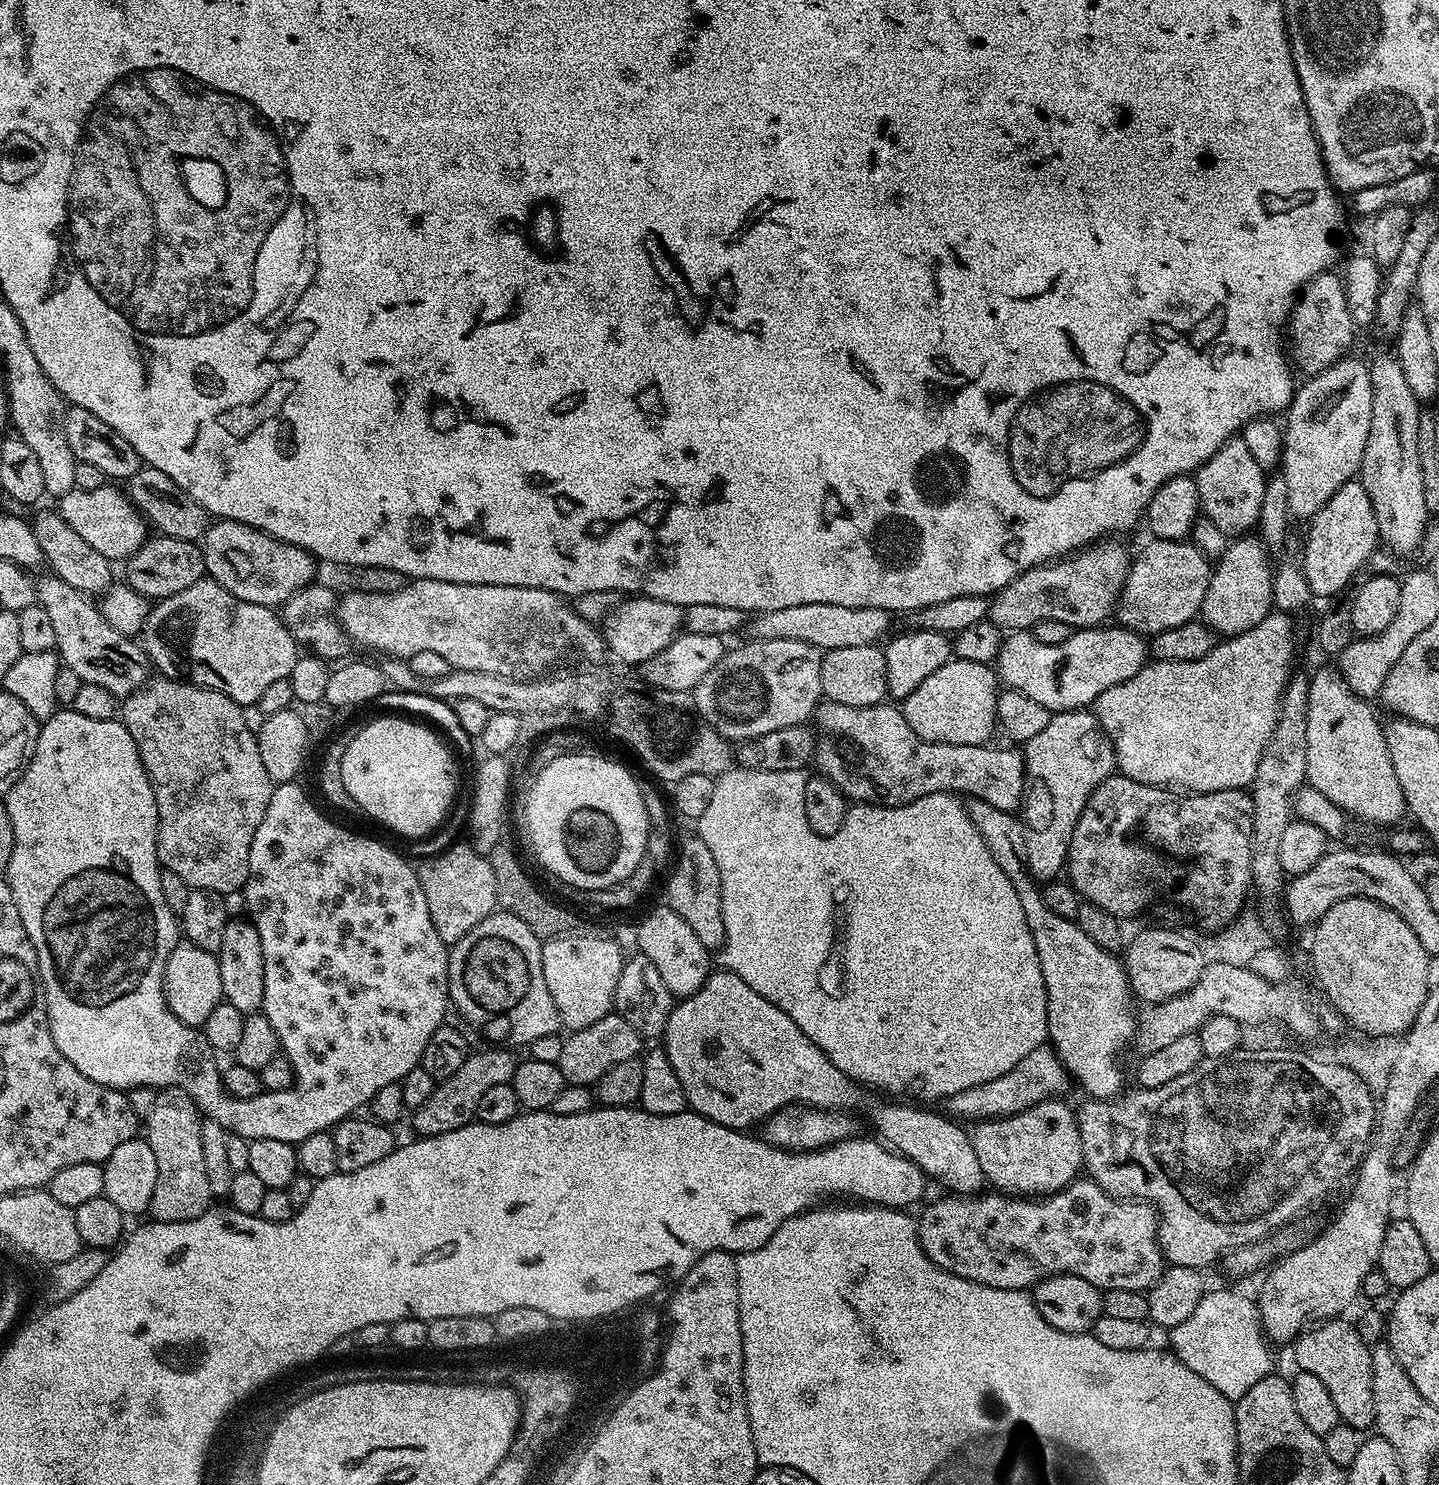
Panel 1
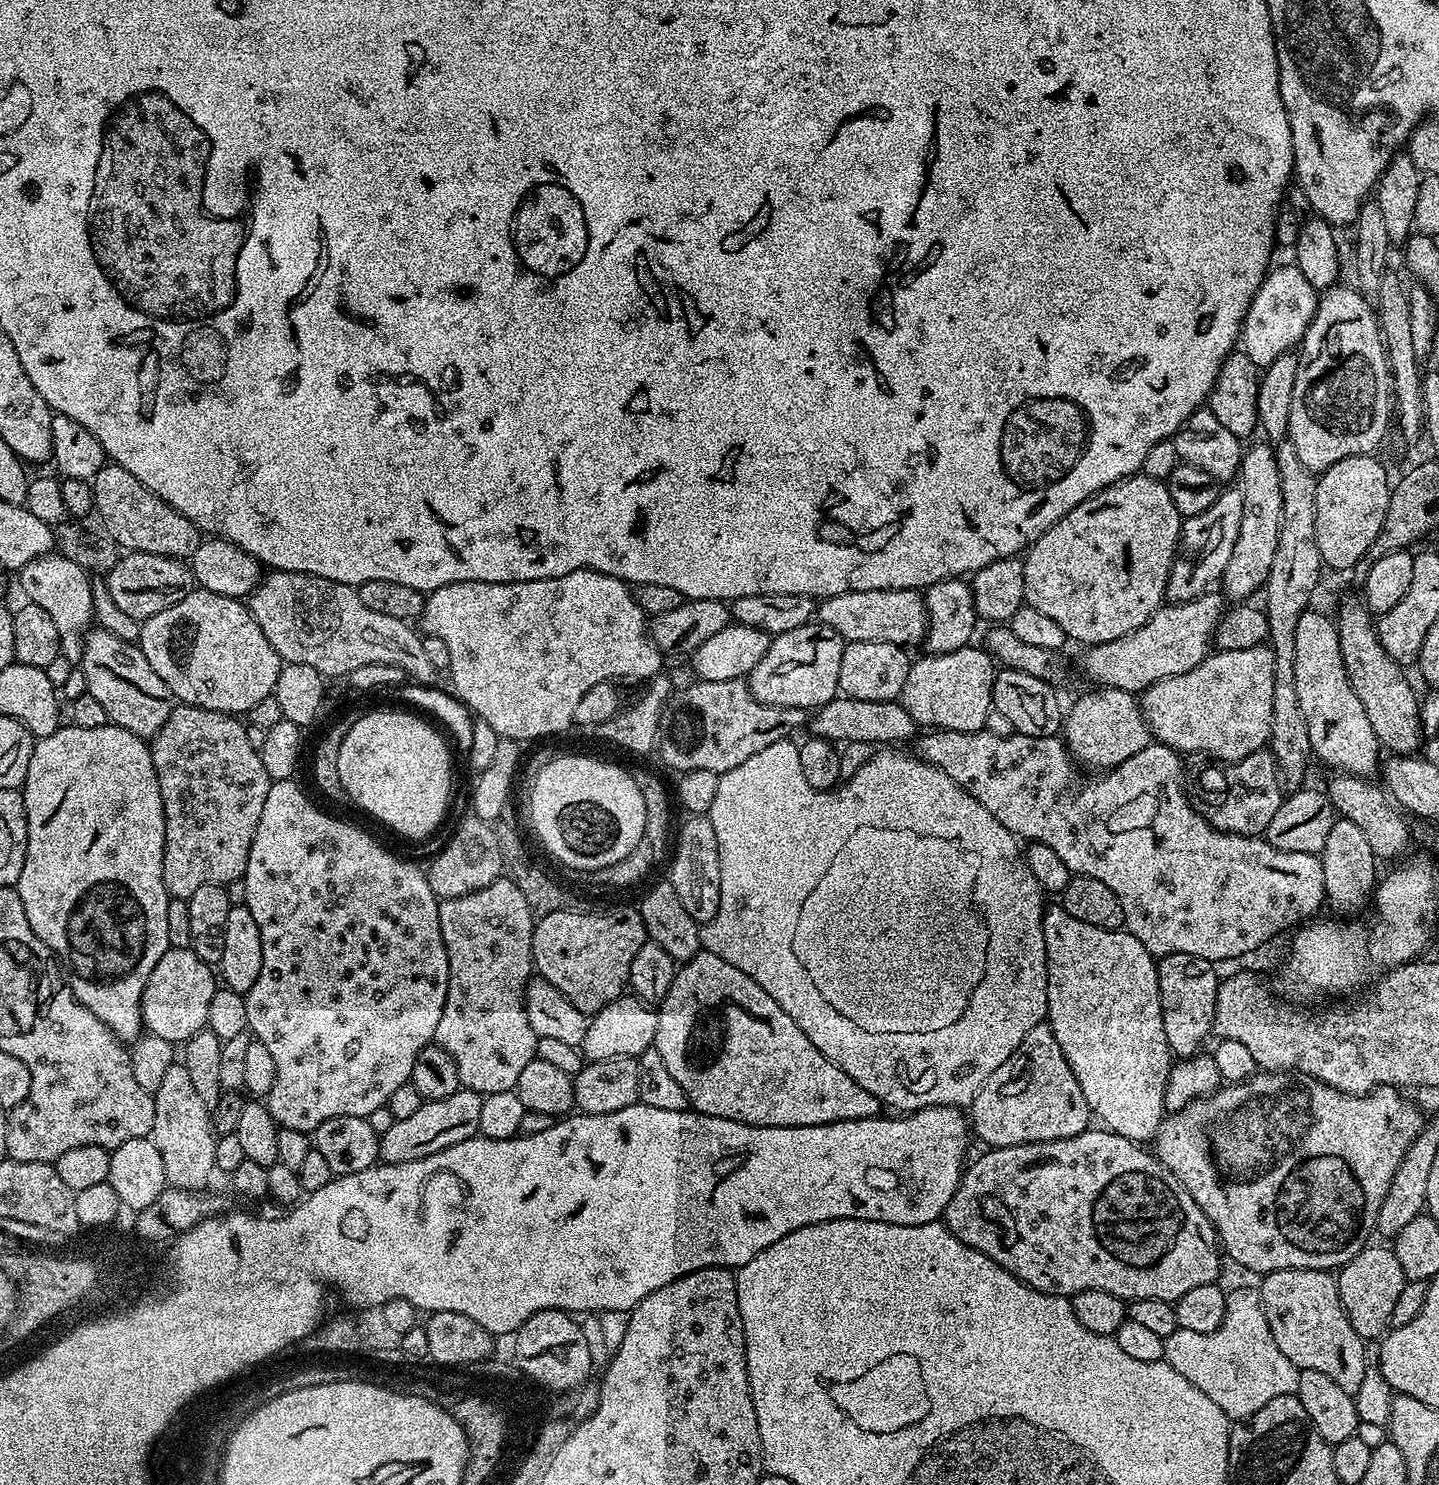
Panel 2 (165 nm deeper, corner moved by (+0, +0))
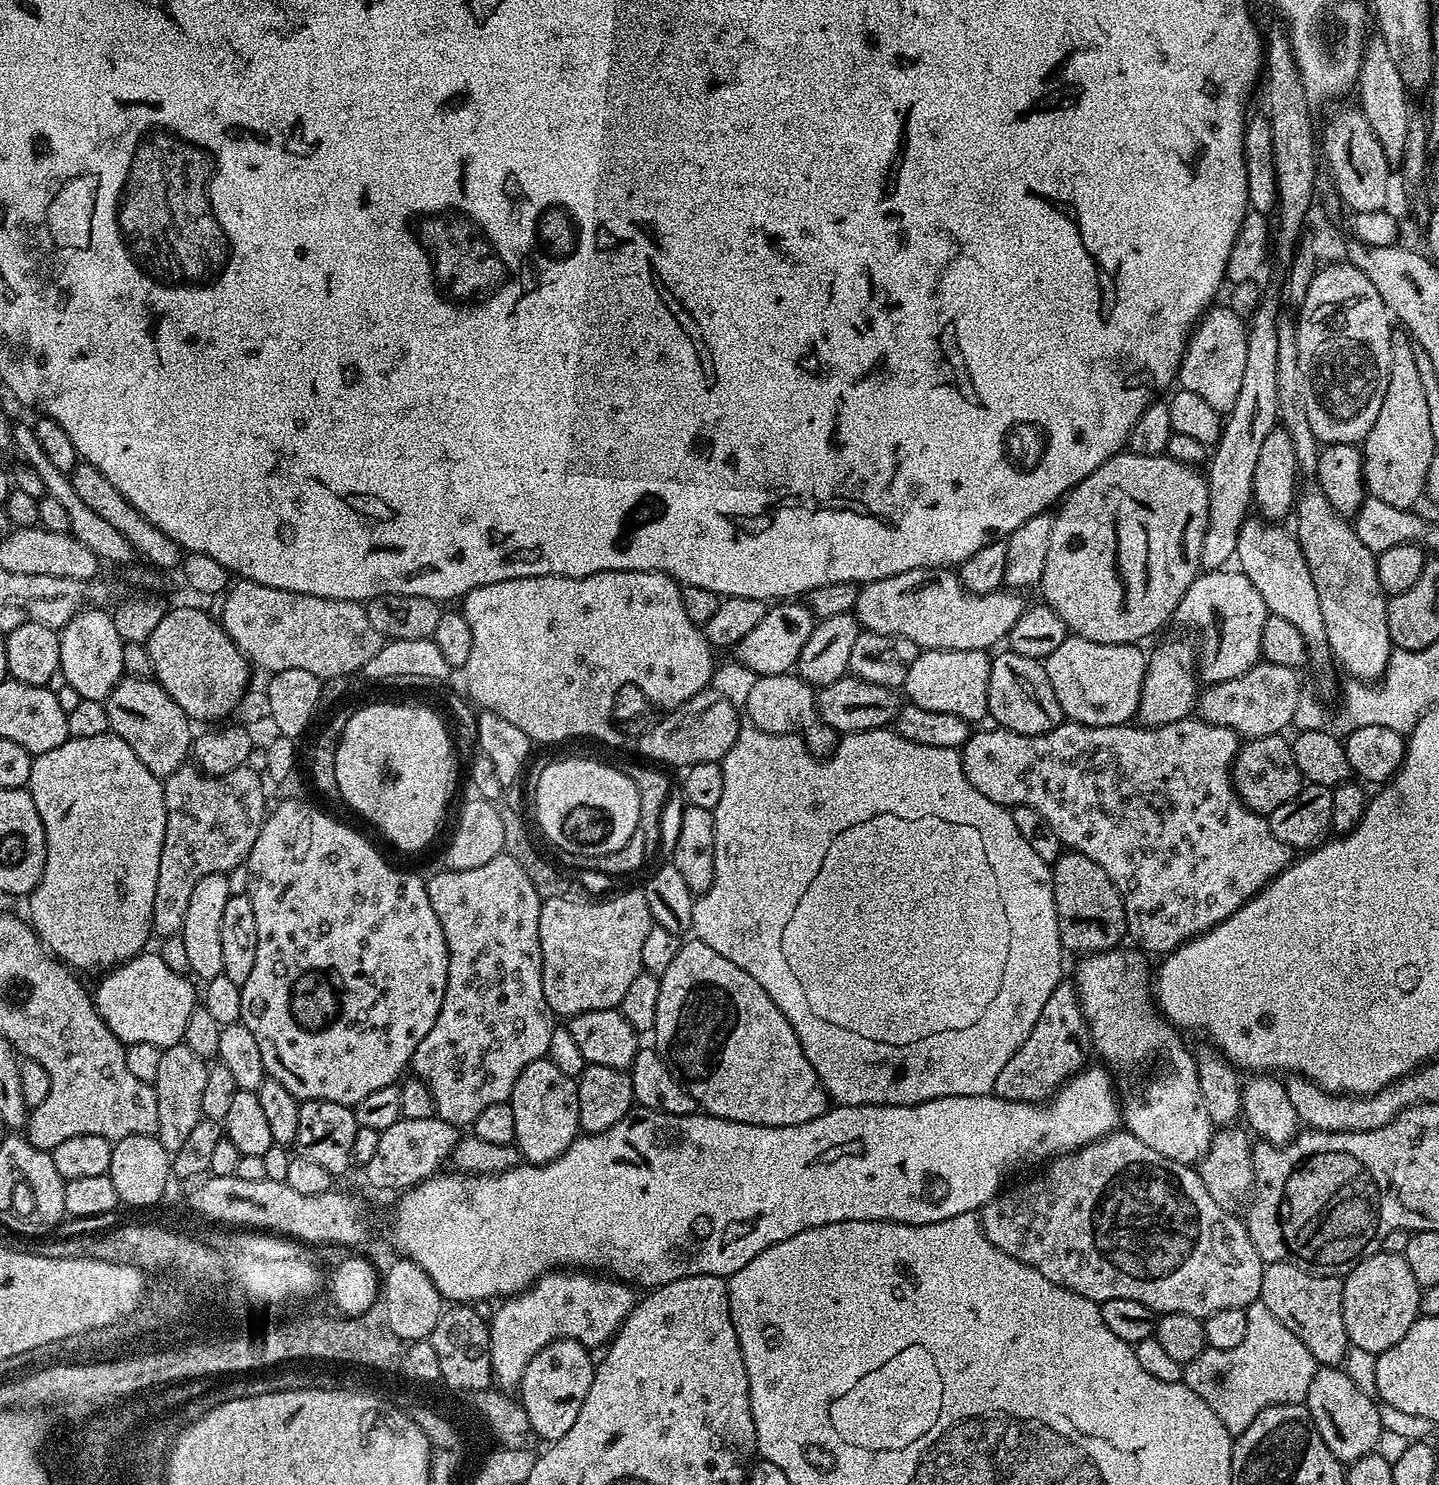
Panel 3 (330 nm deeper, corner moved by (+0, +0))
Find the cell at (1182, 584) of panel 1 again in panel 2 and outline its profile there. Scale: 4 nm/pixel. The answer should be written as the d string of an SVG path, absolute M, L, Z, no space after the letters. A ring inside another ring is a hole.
M1228 486L1219 493L1210 506L1197 516L1189 516L1182 524L1182 548L1189 552L1188 560L1177 558L1172 561L1170 578L1168 579L1167 599L1172 602L1194 600L1203 596L1213 587L1212 584L1223 577L1226 562L1230 562L1230 554L1234 554L1234 542L1238 542L1238 526L1242 526L1242 490L1239 486Z

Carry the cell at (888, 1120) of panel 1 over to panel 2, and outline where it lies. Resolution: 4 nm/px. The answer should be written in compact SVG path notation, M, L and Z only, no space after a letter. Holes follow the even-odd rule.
M702 950L697 956L683 961L677 967L674 982L670 986L666 998L660 1001L656 1017L658 1018L658 1030L654 1047L658 1050L658 1054L662 1054L662 1062L666 1062L666 1070L670 1070L672 1077L677 1080L678 1086L682 1086L682 1090L686 1090L688 1103L695 1111L714 1118L726 1118L763 1128L822 1126L830 1122L861 1120L881 1115L881 1102L878 1098L874 1098L874 1094L870 1094L868 1088L858 1086L858 1082L854 1082L854 1078L850 1078L850 1074L846 1074L838 1066L834 1066L834 1062L830 1062L830 1058L823 1056L818 1050L818 1046L814 1046L814 1042L810 1042L810 1038L806 1038L806 1034L802 1034L798 1022L794 1022L794 1018L790 1018L790 1014L786 1014L786 1010L782 1010L782 1006L778 1006L778 1002L774 1002L774 998L770 998L770 994L766 994L766 990L762 990L762 986L758 986L758 982L754 982L754 978L742 974L742 970L738 970L738 966L730 966L730 962L722 962L722 958L718 958L718 954L710 954Z

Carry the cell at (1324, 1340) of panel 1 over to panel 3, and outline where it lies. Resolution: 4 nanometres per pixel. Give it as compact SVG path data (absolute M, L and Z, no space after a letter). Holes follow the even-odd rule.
M1269 1264L1262 1274L1259 1299L1270 1309L1270 1314L1274 1314L1274 1318L1278 1318L1278 1322L1314 1354L1317 1365L1336 1366L1347 1356L1350 1347L1342 1318L1343 1289L1341 1277L1317 1276L1296 1264Z

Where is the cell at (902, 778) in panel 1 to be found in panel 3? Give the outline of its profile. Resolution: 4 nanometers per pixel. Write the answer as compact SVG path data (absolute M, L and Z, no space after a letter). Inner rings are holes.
M1199 718L1170 722L1170 726L1157 728L1132 727L1131 723L1095 728L1085 724L1062 722L1054 730L1037 736L1027 736L999 726L992 726L989 732L973 731L968 741L964 743L960 757L970 786L974 786L981 794L986 794L990 802L1003 804L1009 810L1018 806L1030 806L1030 810L1038 810L1038 814L1042 814L1042 818L1046 818L1046 822L1054 826L1054 834L1058 834L1065 849L1086 854L1086 858L1098 862L1098 866L1102 866L1102 870L1110 874L1110 882L1114 882L1122 898L1126 910L1128 936L1136 939L1145 953L1171 954L1179 944L1184 944L1187 940L1208 932L1215 924L1230 918L1230 914L1241 911L1251 896L1259 894L1268 885L1268 881L1274 879L1283 868L1289 867L1290 850L1282 842L1278 842L1278 838L1274 838L1265 817L1258 812L1251 812L1241 802L1240 795L1232 786L1232 764L1242 743L1241 737L1236 735L1234 729L1209 724L1208 721Z

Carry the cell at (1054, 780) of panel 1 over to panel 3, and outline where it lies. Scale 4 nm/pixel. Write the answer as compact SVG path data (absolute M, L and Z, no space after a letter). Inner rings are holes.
M1168 640L1150 652L1140 704L1136 708L1136 716L1143 727L1170 726L1170 722L1186 720L1193 715L1198 704L1198 673L1196 652L1189 644L1184 640Z

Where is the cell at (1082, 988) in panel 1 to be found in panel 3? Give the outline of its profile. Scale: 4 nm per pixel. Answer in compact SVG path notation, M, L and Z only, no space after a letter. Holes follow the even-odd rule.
M1139 951L1094 952L1083 957L1076 968L1074 983L1082 1006L1082 1014L1092 1035L1095 1055L1100 1055L1119 1085L1122 1097L1123 1127L1138 1142L1146 1142L1150 1150L1158 1150L1166 1158L1179 1164L1195 1165L1212 1144L1214 1125L1202 1102L1202 1090L1198 1090L1196 1057L1184 1045L1185 1037L1164 1019L1154 1003L1154 988L1150 983L1150 968Z

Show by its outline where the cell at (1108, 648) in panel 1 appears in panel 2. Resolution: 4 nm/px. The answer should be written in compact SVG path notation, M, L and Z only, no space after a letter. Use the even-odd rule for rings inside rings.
M1209 590L1194 600L1165 603L1138 630L1122 634L1114 642L1091 645L1085 651L1088 653L1084 656L1084 672L1097 680L1097 685L1143 693L1154 682L1174 674L1186 674L1186 670L1194 670L1194 666L1203 662L1210 655L1216 627L1225 611L1225 597L1216 590Z

